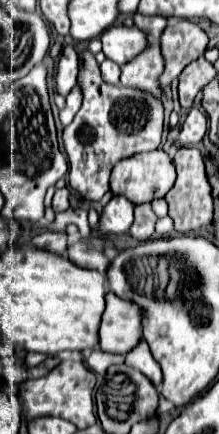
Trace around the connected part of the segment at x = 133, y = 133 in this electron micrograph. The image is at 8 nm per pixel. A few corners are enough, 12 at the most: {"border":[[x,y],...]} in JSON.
{"border":[[79,54],[69,186],[99,202],[119,160],[159,148],[163,104]]}

